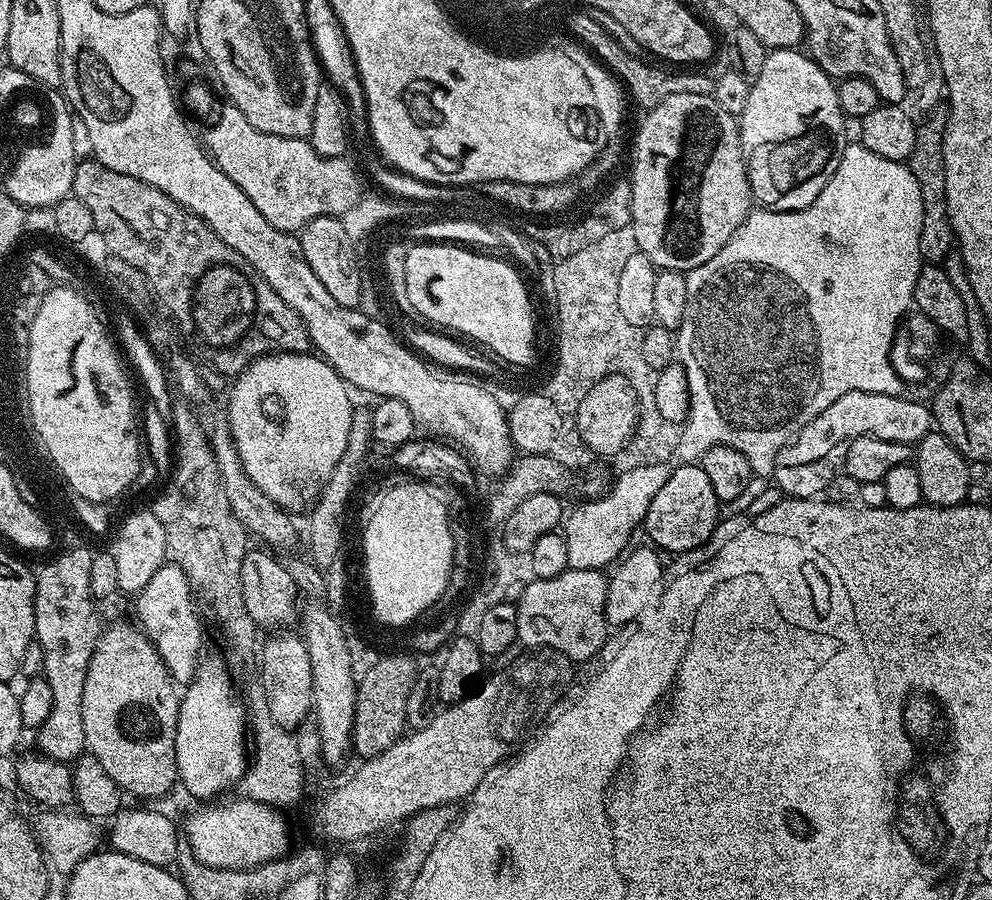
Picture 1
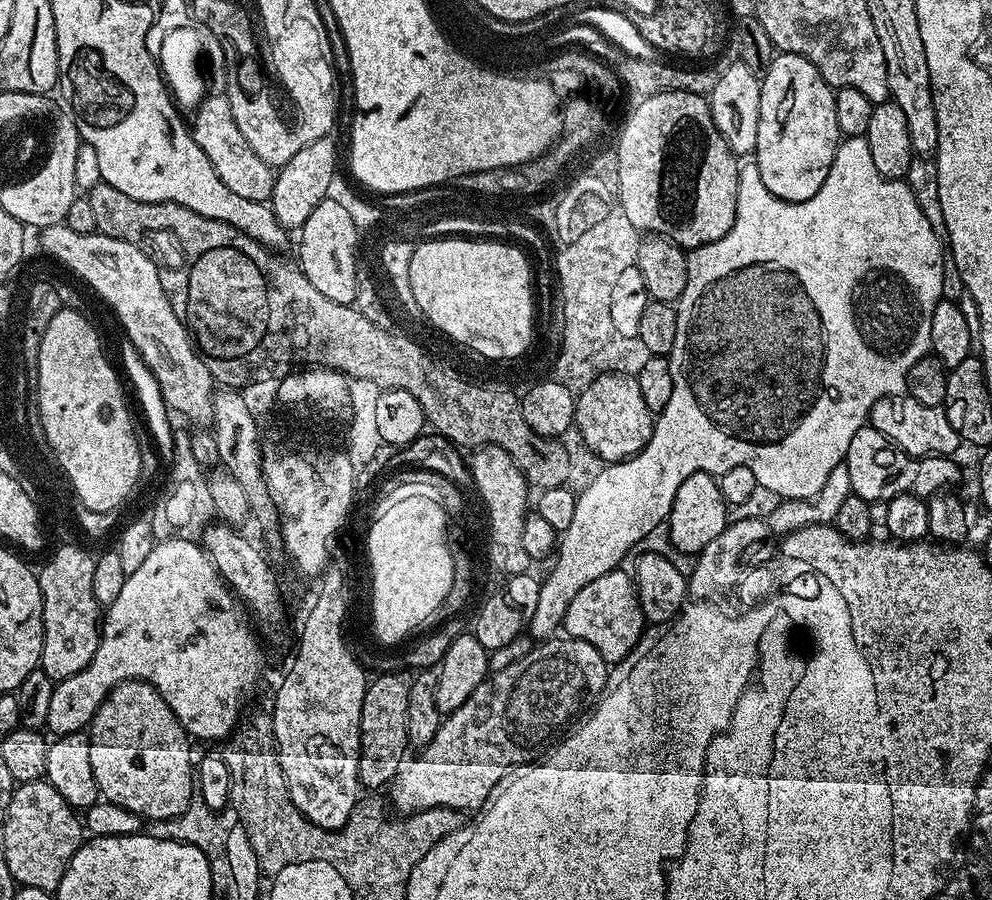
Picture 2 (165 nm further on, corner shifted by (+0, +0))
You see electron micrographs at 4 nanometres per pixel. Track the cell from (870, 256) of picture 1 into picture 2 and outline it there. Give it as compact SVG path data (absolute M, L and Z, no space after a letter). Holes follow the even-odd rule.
M867 136L841 139L834 154L834 162L830 166L830 174L826 174L826 182L822 182L822 190L818 190L814 198L797 204L779 200L774 194L770 194L766 190L766 182L762 182L762 174L758 174L755 162L748 162L748 165L745 163L740 170L734 226L730 226L728 233L718 238L718 242L710 242L687 253L686 290L682 290L679 300L674 304L678 334L674 334L672 353L667 356L670 374L674 378L670 402L666 402L666 406L655 417L650 442L646 442L638 455L628 460L605 463L601 467L604 469L589 482L588 488L579 489L574 518L570 521L570 526L566 526L566 530L559 533L558 551L551 561L552 569L549 570L548 577L540 580L538 606L528 623L527 635L532 635L536 642L553 639L561 631L566 606L570 606L574 594L578 594L582 586L594 582L594 578L602 578L602 574L619 569L623 565L620 563L623 562L624 555L630 550L632 552L654 526L667 521L674 494L678 494L678 486L682 486L682 482L686 482L690 474L708 472L719 478L726 470L734 470L734 466L746 466L753 472L757 484L774 490L783 501L816 498L831 472L843 465L844 455L846 450L850 450L854 434L858 434L858 430L869 423L874 402L887 396L905 395L909 391L908 376L911 367L931 353L930 318L934 318L934 306L938 306L944 294L942 262L945 255L946 248L942 238L934 234L908 183L904 180L882 178L882 174L878 174Z

